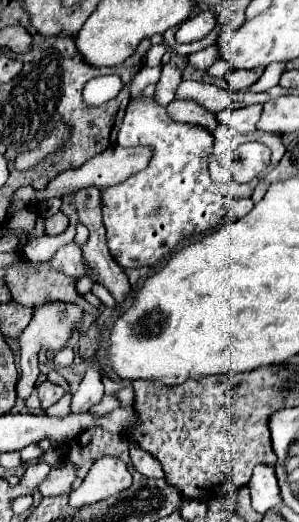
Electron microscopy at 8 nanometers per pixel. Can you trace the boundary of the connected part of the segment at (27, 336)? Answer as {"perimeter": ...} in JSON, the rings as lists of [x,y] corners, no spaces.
{"perimeter":[[[44,303],[42,307],[38,307],[34,311],[34,317],[30,321],[30,325],[24,329],[24,333],[18,337],[20,341],[20,369],[22,369],[22,375],[16,383],[16,393],[22,401],[26,401],[36,385],[36,375],[38,375],[38,351],[42,347],[46,349],[62,349],[66,345],[66,341],[70,339],[72,335],[72,329],[78,325],[82,317],[82,309],[76,305],[76,303]]]}

